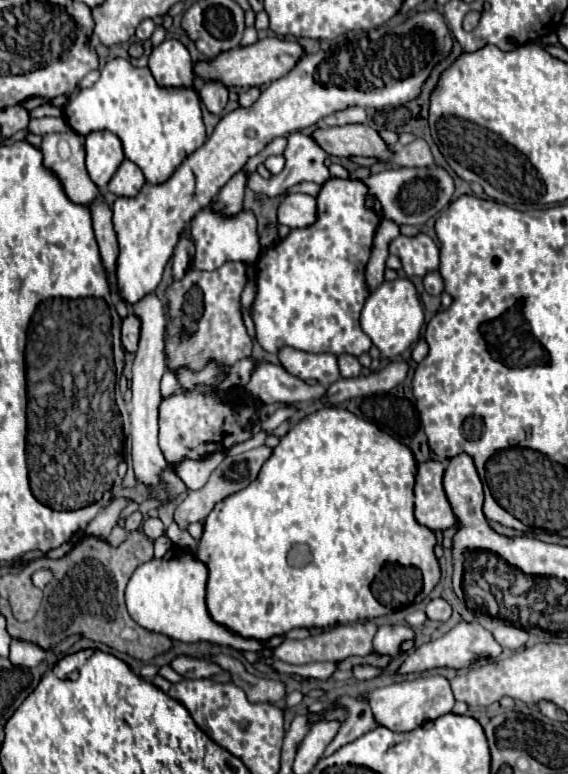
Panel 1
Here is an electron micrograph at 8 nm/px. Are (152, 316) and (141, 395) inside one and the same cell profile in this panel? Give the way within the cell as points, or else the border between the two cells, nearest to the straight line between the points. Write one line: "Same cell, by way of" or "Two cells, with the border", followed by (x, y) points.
Same cell, by way of (148, 356)

